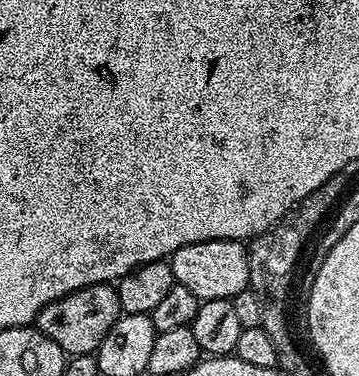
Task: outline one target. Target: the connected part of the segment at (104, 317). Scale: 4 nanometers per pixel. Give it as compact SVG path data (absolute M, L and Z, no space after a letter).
M99 283L84 287L44 307L37 315L36 326L50 336L52 341L57 342L66 355L93 354L100 347L106 333L116 324L121 313L115 286Z

